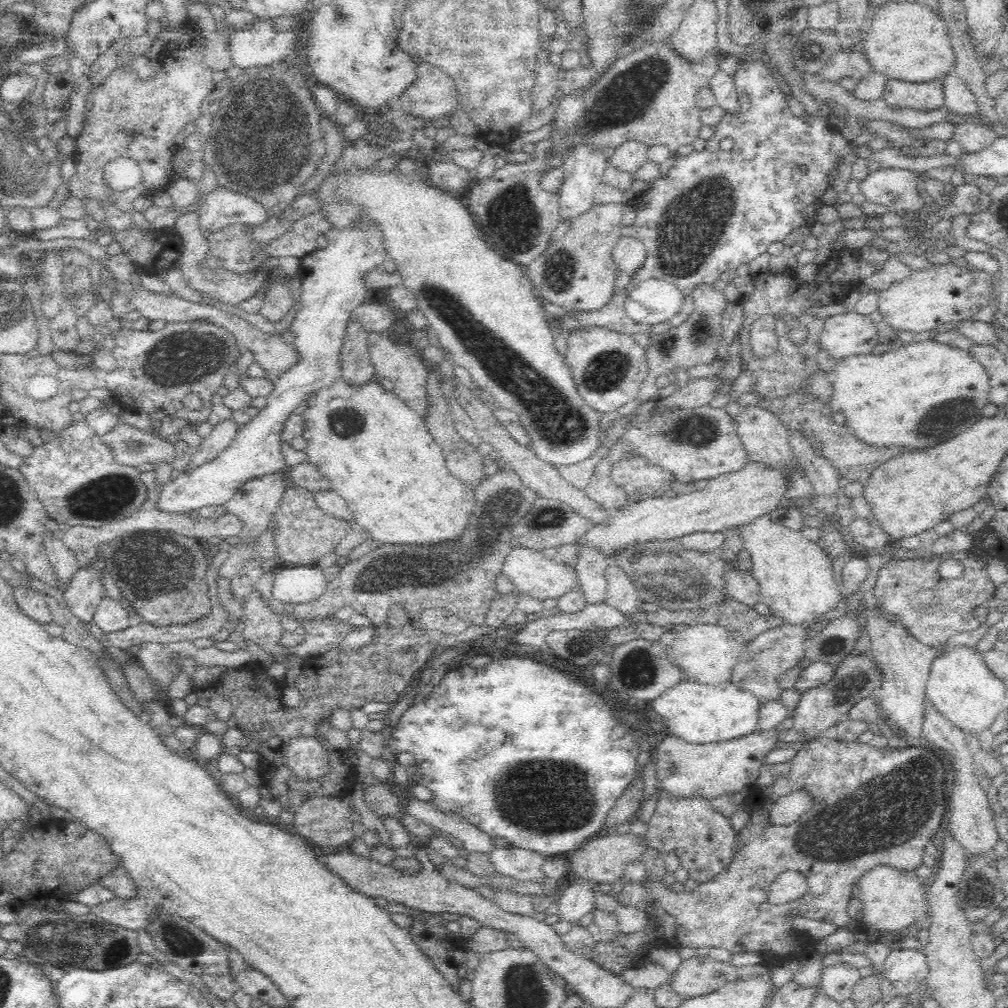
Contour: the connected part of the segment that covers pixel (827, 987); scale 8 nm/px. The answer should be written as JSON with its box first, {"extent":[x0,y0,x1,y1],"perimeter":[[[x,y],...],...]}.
{"extent":[819,963,860,1003],"perimeter":[[[838,963],[822,970],[819,984],[830,998],[839,1003],[843,1000],[854,1000],[855,1002],[855,989],[860,977],[856,967]]]}

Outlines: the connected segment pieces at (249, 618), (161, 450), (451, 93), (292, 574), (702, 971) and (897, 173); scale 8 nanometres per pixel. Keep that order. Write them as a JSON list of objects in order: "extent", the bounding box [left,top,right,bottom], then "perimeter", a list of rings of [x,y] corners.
[{"extent":[242,590,285,648],"perimeter":[[[257,590],[252,591],[245,600],[243,616],[245,619],[242,637],[245,642],[266,648],[278,645],[285,632],[281,625],[281,617],[268,609]]]},{"extent":[101,423,175,466],"perimeter":[[[118,423],[101,436],[102,442],[112,451],[116,462],[124,466],[170,463],[175,459],[175,444],[156,436],[152,430],[144,431],[132,425]]]},{"extent":[398,58,458,121],"perimeter":[[[414,58],[416,76],[398,96],[400,106],[414,116],[430,121],[449,117],[458,105],[455,82],[441,68]]]},{"extent":[271,566,326,603],"perimeter":[[[318,566],[274,569],[271,596],[276,600],[290,603],[310,602],[322,594],[326,579]]]},{"extent":[670,955,738,999],"perimeter":[[[709,955],[683,960],[670,978],[674,990],[685,999],[710,994],[738,980],[737,967],[730,960],[716,961]]]},{"extent":[858,168,923,214],"perimeter":[[[881,168],[869,171],[858,182],[865,201],[885,205],[889,211],[900,214],[920,208],[923,204],[920,196],[923,177],[906,169]]]}]

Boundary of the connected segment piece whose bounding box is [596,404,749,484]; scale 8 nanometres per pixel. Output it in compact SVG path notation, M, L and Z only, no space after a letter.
M709 404L693 409L676 409L658 413L649 423L641 425L635 422L624 430L609 454L597 464L596 476L598 474L608 476L612 460L618 458L620 452L624 450L639 452L652 464L668 471L678 482L692 484L700 480L707 482L720 474L736 472L749 462L743 442L738 436L737 427L734 427L726 411L722 407L710 407Z

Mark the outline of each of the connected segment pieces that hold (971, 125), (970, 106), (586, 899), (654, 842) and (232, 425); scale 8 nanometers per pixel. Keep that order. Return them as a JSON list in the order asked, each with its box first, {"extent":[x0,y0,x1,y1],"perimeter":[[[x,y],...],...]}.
[{"extent":[952,119,998,154],"perimeter":[[[973,119],[971,122],[957,124],[952,139],[961,145],[964,153],[972,154],[990,146],[998,137],[998,133],[988,125]]]},{"extent":[939,72,976,115],"perimeter":[[[946,72],[939,81],[946,108],[955,114],[976,115],[976,97],[962,77]]]},{"extent":[554,881,594,924],"perimeter":[[[574,881],[560,892],[554,903],[559,920],[574,924],[594,907],[594,893],[584,881]]]},{"extent":[643,786,737,883],"perimeter":[[[660,786],[655,800],[656,808],[650,822],[647,823],[648,832],[643,837],[647,846],[663,854],[674,852],[680,860],[680,866],[685,867],[690,877],[698,883],[714,878],[718,870],[728,866],[737,832],[734,831],[730,818],[710,805],[708,798],[699,794],[672,794]]]},{"extent":[189,415,239,466],"perimeter":[[[232,415],[213,426],[210,434],[203,438],[197,446],[197,451],[192,455],[189,464],[198,466],[198,464],[204,464],[204,462],[210,462],[210,460],[216,458],[224,448],[228,448],[233,443],[238,430],[239,426]]]}]

